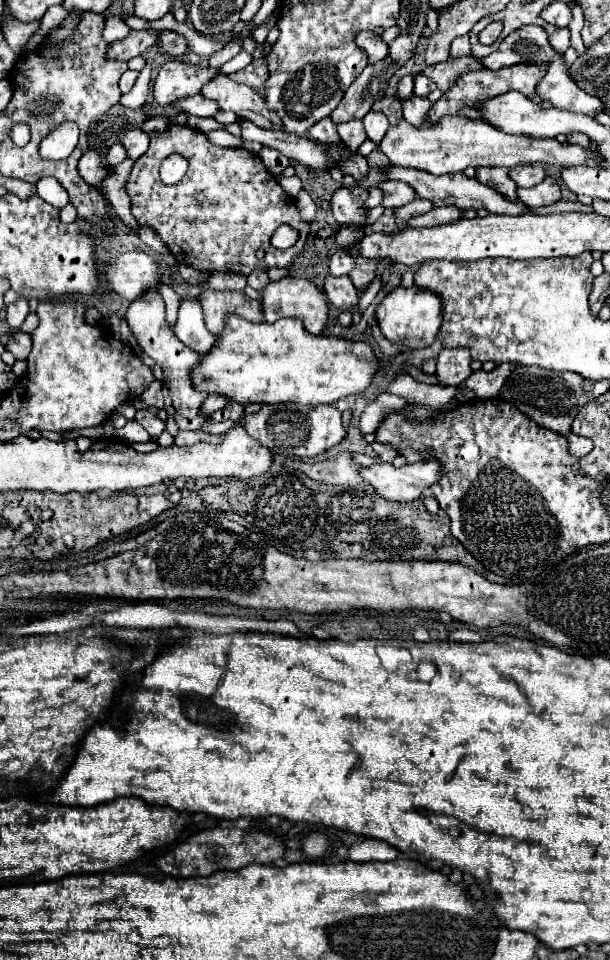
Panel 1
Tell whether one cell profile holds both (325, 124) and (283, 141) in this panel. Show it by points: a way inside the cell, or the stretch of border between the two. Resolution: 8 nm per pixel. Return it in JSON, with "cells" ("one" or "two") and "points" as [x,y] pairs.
{"cells":"two","points":[[307,135],[313,142],[326,145],[327,148],[334,148],[339,144],[343,144]]}

